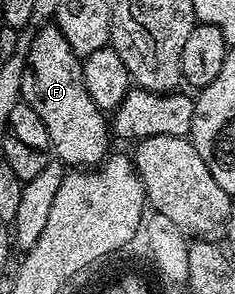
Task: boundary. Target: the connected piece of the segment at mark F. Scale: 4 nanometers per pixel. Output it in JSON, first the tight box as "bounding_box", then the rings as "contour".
{"bounding_box":[21,22,109,170],"contour":[[[54,22],[46,24],[32,35],[21,100],[33,106],[41,122],[45,122],[51,152],[58,163],[75,170],[90,170],[103,163],[109,152],[108,117],[93,102],[93,98],[89,98],[89,90],[85,90],[83,61],[73,46],[65,42],[65,34],[61,34],[59,25]]]}

